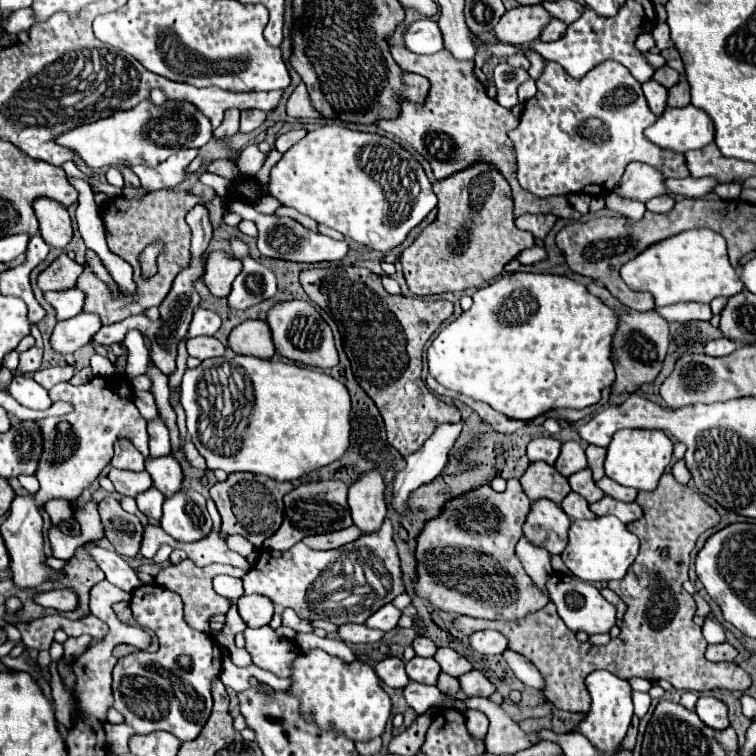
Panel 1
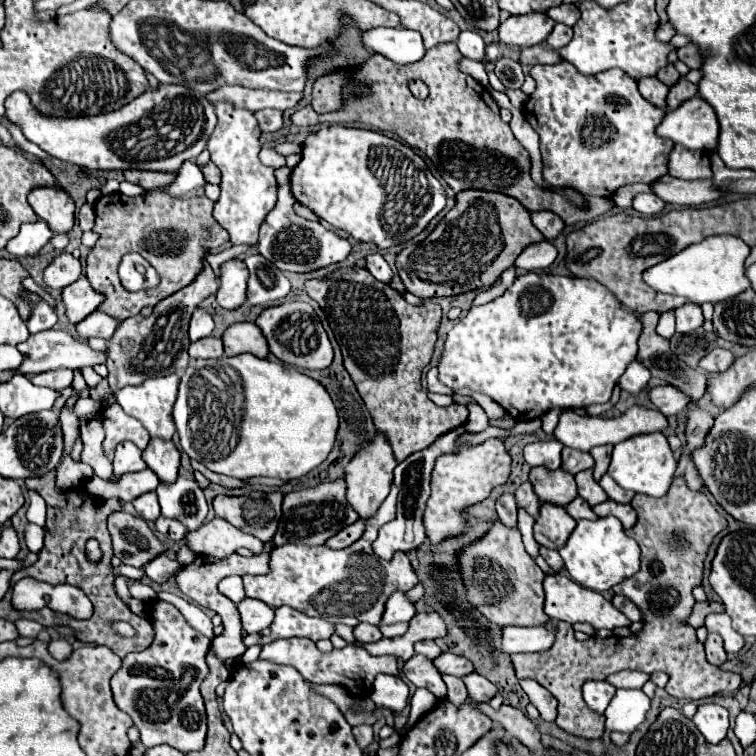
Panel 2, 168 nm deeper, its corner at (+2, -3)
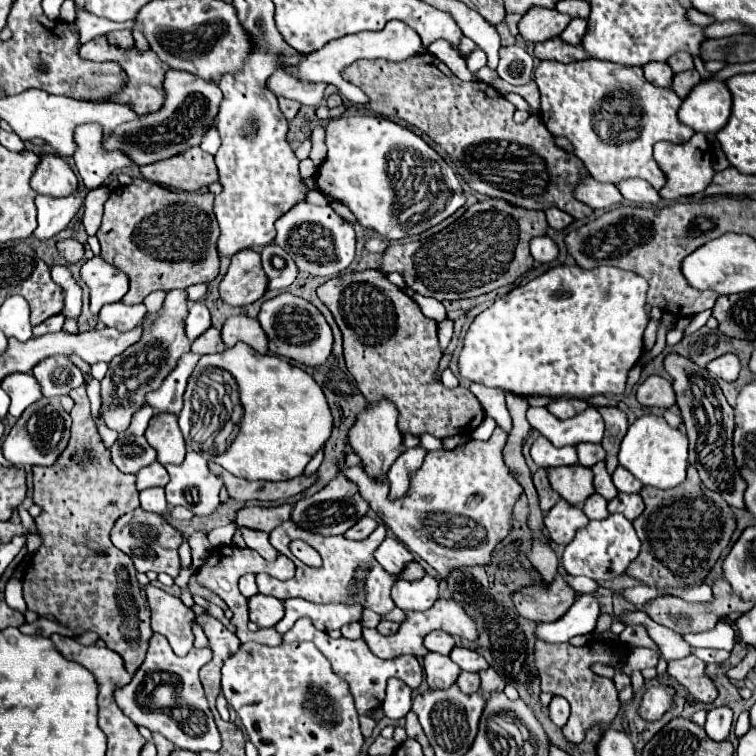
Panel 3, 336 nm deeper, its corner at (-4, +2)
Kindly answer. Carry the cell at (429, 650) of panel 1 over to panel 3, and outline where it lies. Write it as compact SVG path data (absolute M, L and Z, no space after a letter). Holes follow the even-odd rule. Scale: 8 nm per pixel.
M431 631L427 637L425 637L425 647L429 651L435 651L435 653L441 653L441 655L449 655L449 651L453 649L455 641L451 635L447 635L445 631Z

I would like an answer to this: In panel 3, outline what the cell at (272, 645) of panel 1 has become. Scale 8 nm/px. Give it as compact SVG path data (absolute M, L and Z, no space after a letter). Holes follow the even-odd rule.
M299 619L291 631L287 631L283 635L283 643L293 643L293 641L311 641L315 643L315 647L325 655L325 659L331 663L331 669L337 677L341 677L343 681L349 683L351 695L355 699L355 707L361 715L371 713L373 709L377 709L383 703L385 697L385 685L389 677L399 677L401 681L405 681L411 689L417 689L421 685L423 679L423 669L419 665L419 661L411 655L399 655L393 659L381 659L377 655L373 655L367 647L367 643L363 639L355 639L349 641L345 637L339 639L331 639L325 631L319 631L313 627L313 623L309 619Z

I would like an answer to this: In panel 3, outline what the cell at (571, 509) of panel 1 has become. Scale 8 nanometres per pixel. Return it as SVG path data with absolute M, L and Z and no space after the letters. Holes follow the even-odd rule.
M593 493L589 495L589 499L585 501L583 505L583 513L589 517L589 519L605 519L609 515L607 511L607 501L601 499L601 495Z

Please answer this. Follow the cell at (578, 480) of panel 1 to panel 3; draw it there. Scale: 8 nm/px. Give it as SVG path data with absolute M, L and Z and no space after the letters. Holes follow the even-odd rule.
M601 461L601 463L593 465L591 471L593 471L593 475L595 475L595 477L593 477L595 493L599 493L601 497L605 497L607 501L613 499L613 497L617 495L617 489L615 489L615 485L613 485L613 481L611 481L611 475L605 471L605 463Z

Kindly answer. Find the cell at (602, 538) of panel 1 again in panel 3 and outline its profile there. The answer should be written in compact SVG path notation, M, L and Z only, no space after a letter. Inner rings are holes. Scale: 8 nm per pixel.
M613 513L603 521L589 521L587 527L579 529L575 539L565 547L561 557L563 567L569 575L585 575L595 579L597 583L617 579L627 571L627 567L637 559L641 551L641 541L631 525L621 513Z

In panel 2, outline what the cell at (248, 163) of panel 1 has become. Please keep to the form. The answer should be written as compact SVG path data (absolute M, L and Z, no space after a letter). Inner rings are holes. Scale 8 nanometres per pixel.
M263 146L263 150L259 152L259 158L263 164L273 166L273 168L281 168L285 166L285 156L281 156L279 152L275 152L271 146Z

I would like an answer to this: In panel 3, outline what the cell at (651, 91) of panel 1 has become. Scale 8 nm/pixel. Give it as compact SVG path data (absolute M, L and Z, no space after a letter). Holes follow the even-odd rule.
M647 63L643 67L645 79L657 87L671 87L673 81L673 71L667 63Z

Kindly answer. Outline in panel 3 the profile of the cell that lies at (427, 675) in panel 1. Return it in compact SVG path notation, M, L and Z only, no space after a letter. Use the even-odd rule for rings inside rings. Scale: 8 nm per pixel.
M427 653L423 657L423 671L431 689L449 689L461 673L449 657L439 653Z

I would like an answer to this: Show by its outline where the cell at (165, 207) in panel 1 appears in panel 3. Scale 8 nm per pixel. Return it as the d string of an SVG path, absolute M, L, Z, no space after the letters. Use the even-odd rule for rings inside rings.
M133 179L131 185L119 187L111 191L109 199L105 201L103 223L97 231L101 241L101 259L117 267L129 277L129 291L121 299L127 305L143 303L143 299L151 291L171 291L171 289L187 289L195 283L209 283L219 275L219 253L217 253L217 239L219 239L219 225L213 213L213 193L193 195L193 193L179 193L147 179ZM151 251L169 253L171 259L157 259Z

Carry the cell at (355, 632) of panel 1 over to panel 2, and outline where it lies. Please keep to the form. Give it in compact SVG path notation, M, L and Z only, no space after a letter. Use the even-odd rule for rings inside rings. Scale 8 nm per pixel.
M359 624L359 626L355 626L355 638L357 638L357 642L379 642L383 638L383 634L377 626Z

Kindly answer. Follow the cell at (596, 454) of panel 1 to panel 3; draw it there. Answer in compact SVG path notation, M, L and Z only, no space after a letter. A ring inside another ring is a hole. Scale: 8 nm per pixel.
M595 407L605 419L605 437L601 441L603 449L607 451L607 471L613 473L617 467L617 451L619 443L627 433L627 415L617 407Z

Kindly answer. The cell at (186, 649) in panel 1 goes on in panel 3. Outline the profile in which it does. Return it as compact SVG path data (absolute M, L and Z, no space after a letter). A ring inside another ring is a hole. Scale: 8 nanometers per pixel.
M153 633L149 639L147 657L135 671L133 679L115 691L115 701L121 711L135 723L149 731L161 733L175 747L187 751L217 751L221 747L219 731L215 727L213 715L209 711L203 685L199 681L199 669L211 661L211 649L191 649L185 657L173 655L169 641L161 633ZM151 695L151 705L149 705Z

